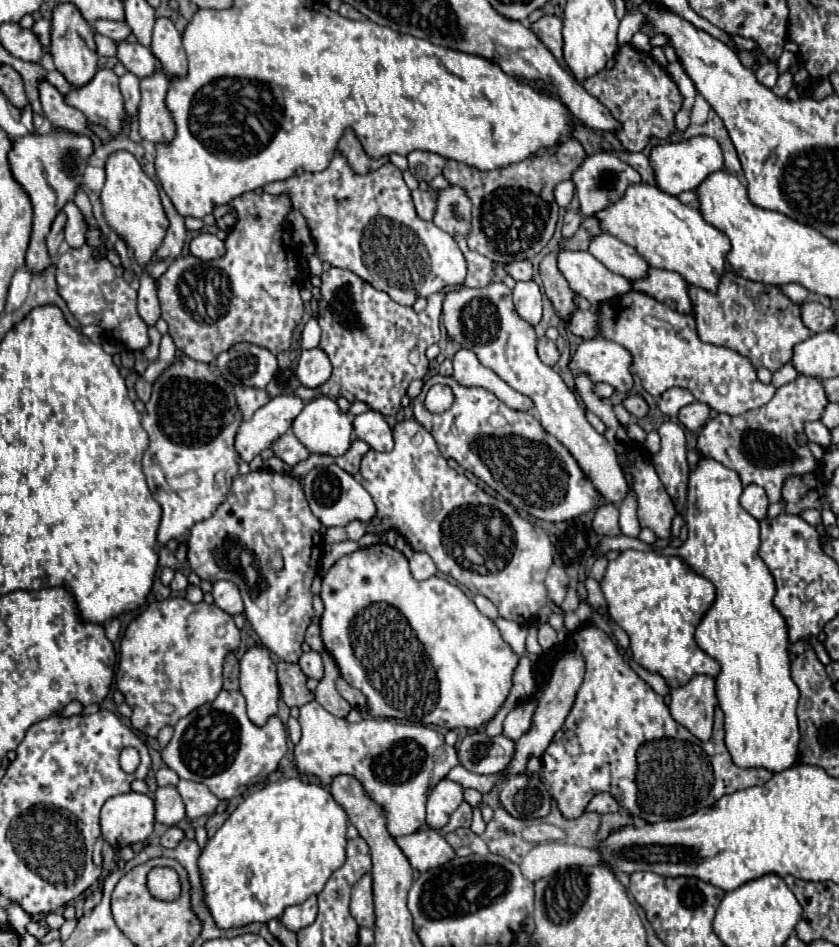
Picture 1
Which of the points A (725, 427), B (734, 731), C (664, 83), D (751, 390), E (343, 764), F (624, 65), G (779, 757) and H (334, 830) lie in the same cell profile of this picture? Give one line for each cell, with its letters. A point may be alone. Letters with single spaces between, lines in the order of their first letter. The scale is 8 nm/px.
A
B G
C F
D
E
H

